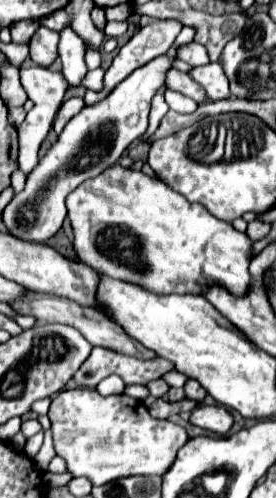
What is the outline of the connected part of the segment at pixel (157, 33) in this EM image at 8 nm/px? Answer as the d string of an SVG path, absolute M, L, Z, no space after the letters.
M155 20L155 22L149 22L143 28L139 28L139 32L119 50L113 64L109 66L109 70L105 74L103 92L87 90L87 94L83 98L85 104L89 106L89 104L95 104L97 100L105 98L105 94L109 94L133 70L137 70L139 66L147 64L149 60L161 56L161 52L165 52L165 48L169 48L169 44L173 44L177 34L179 34L179 22L173 22L173 20Z

